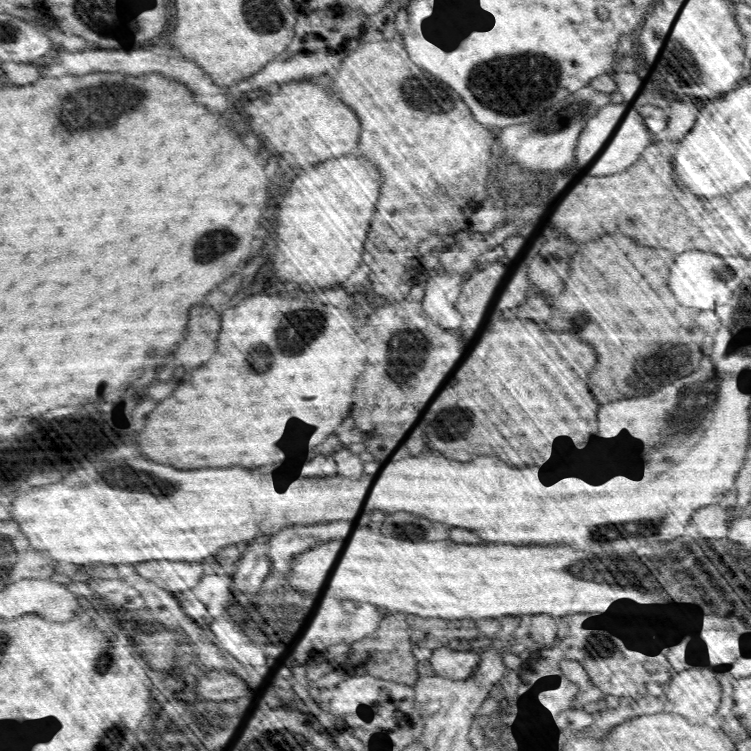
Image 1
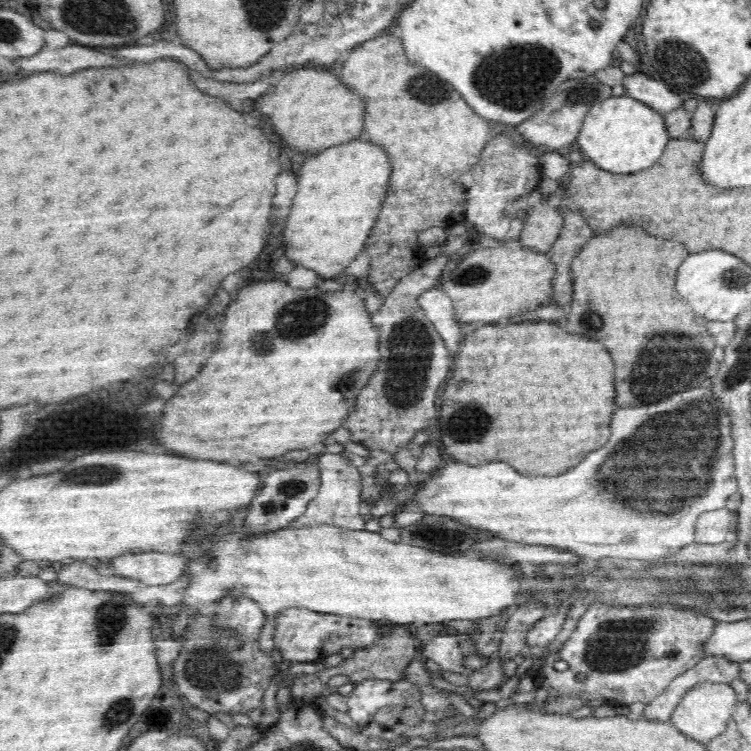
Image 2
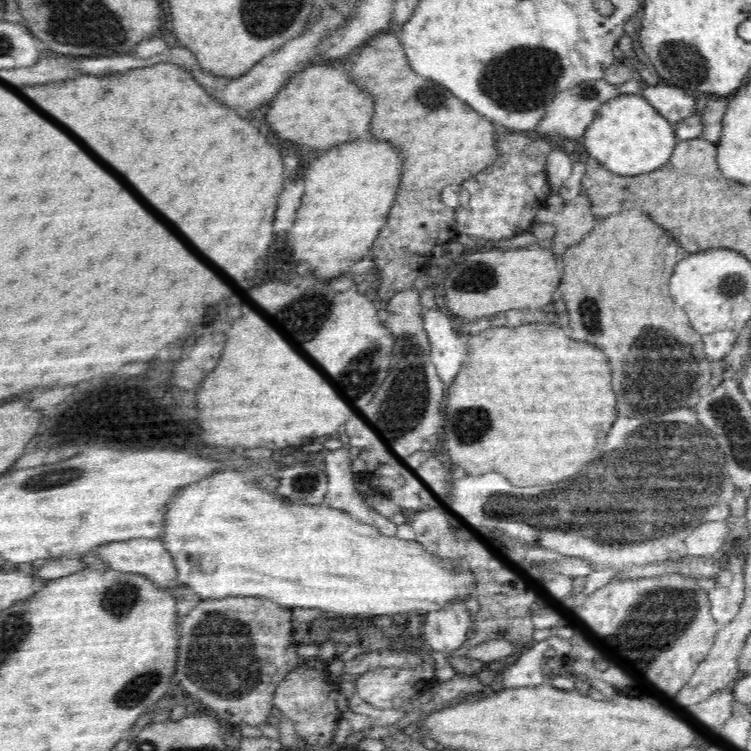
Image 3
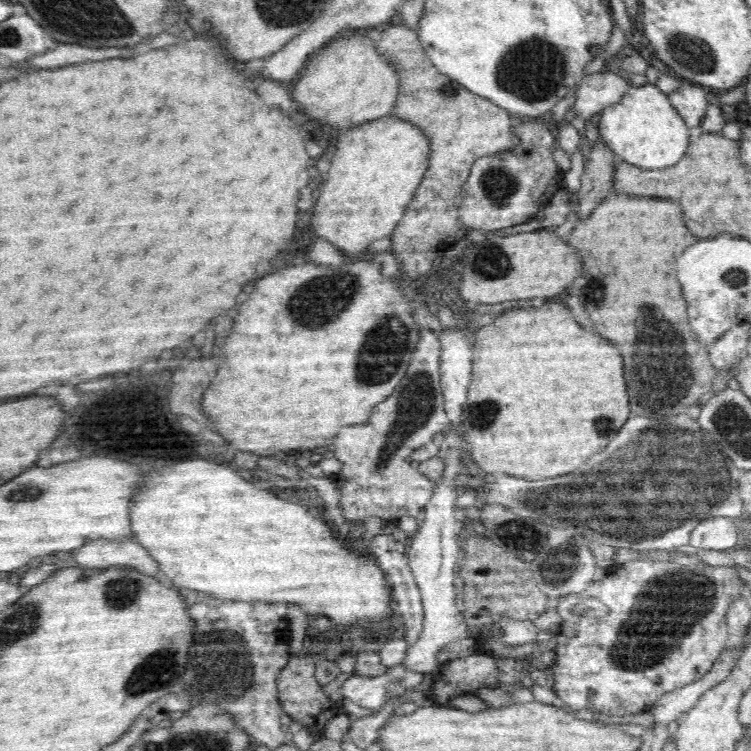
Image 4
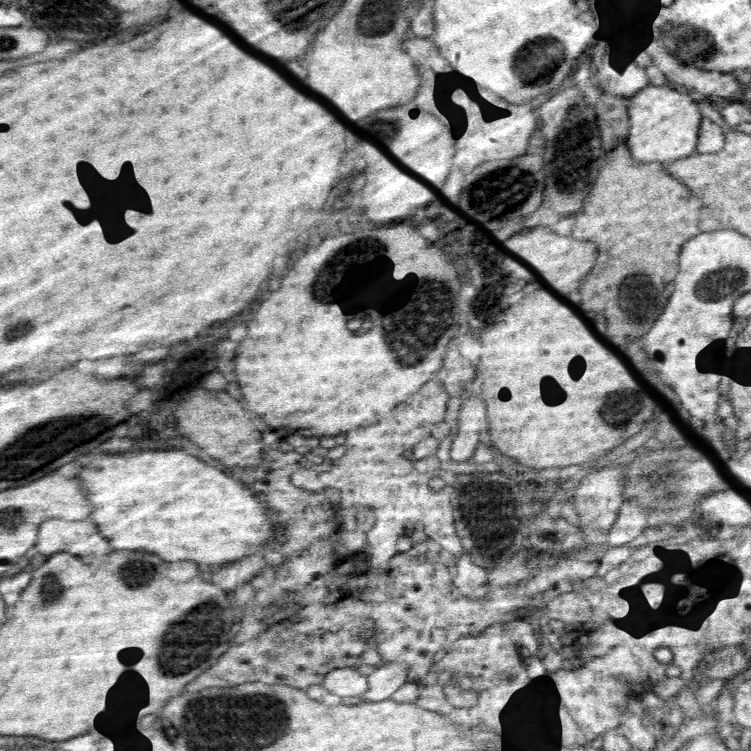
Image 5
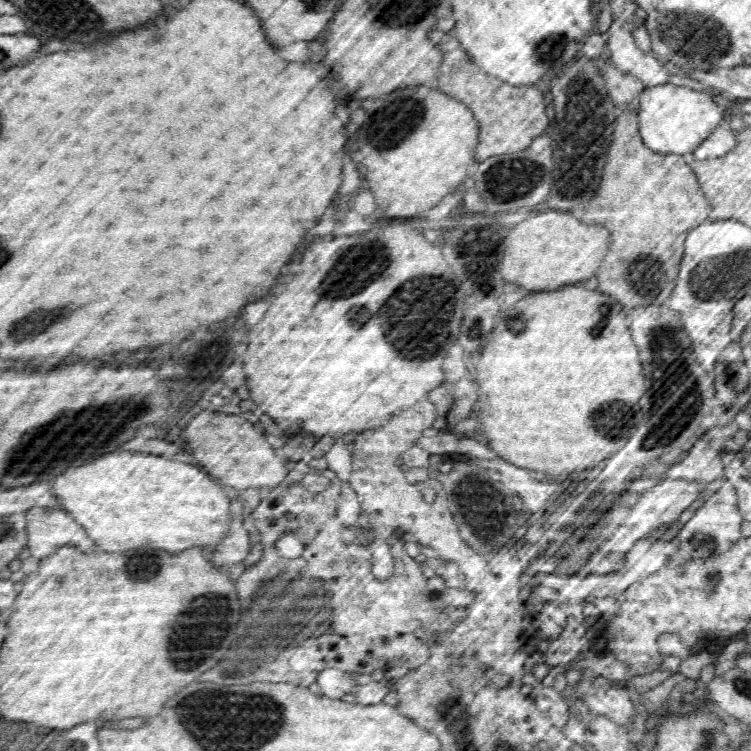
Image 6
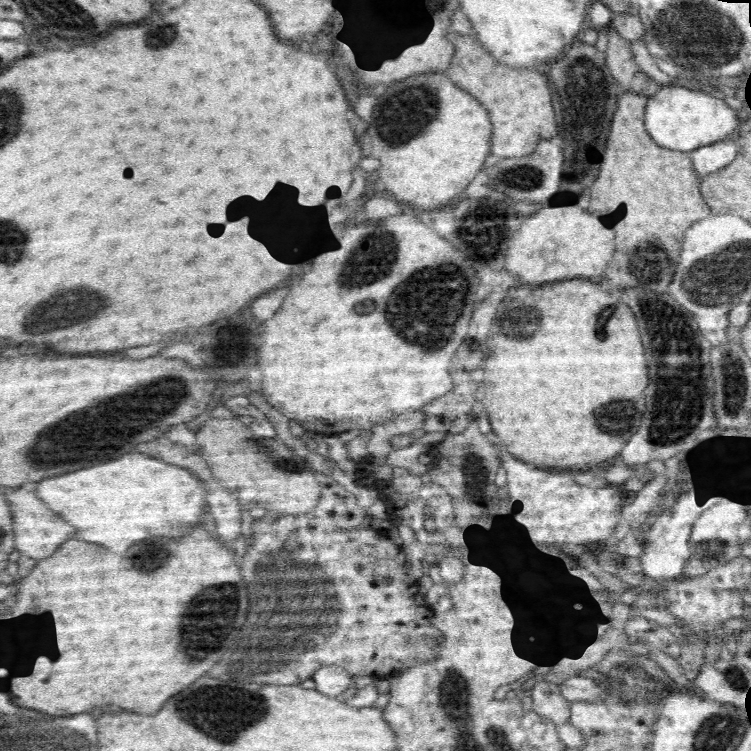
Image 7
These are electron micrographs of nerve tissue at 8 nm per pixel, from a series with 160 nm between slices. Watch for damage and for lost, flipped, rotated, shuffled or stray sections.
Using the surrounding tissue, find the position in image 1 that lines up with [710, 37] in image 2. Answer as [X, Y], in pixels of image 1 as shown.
[703, 33]

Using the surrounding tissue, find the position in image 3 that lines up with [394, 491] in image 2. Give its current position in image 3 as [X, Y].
[402, 482]

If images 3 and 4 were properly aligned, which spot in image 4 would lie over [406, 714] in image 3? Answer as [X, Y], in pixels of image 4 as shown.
[396, 725]

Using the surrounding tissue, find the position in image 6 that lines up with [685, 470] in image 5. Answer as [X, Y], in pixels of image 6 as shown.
[671, 485]

